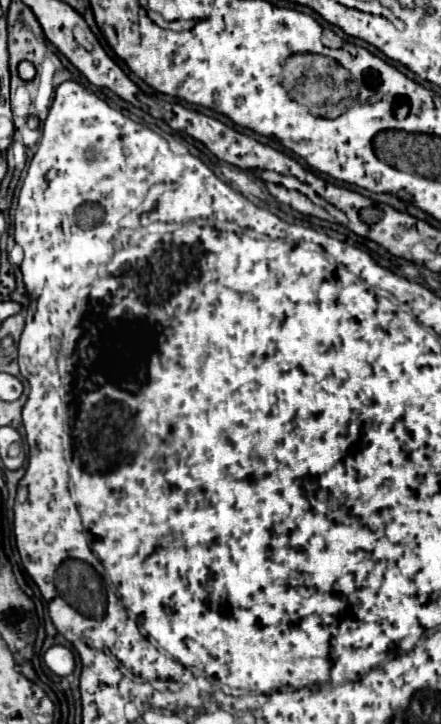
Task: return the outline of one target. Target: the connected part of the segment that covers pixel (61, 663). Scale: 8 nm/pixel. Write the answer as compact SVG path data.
M52 646L44 654L44 662L58 676L68 676L74 670L74 654L66 646Z

